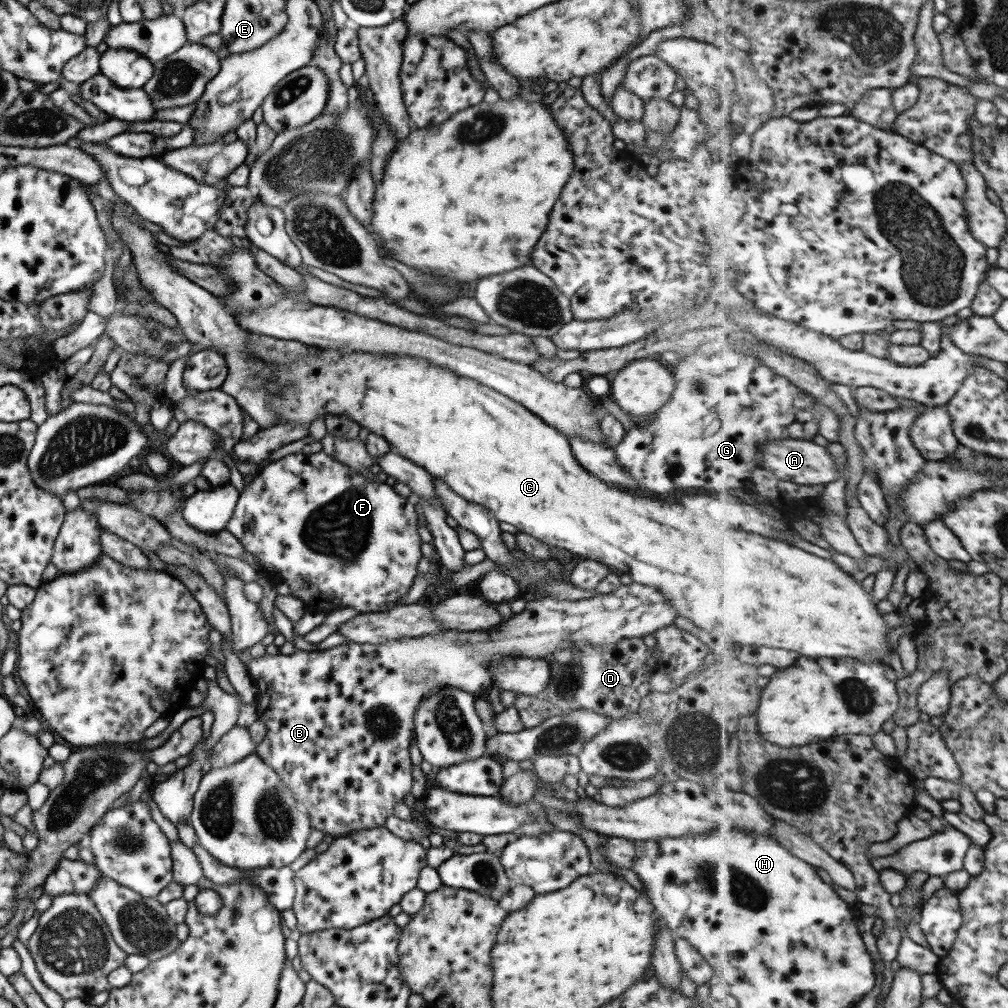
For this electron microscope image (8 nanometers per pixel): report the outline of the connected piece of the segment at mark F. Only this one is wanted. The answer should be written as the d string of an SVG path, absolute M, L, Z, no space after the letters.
M322 450L308 455L301 452L293 453L280 458L280 460L271 461L263 470L259 470L258 476L250 484L247 484L244 491L239 494L239 501L236 504L233 518L226 526L226 531L232 533L240 541L240 544L244 545L247 552L257 554L265 568L271 570L271 574L277 582L288 584L290 595L304 603L305 613L330 615L334 611L348 607L356 609L358 613L372 613L382 609L382 605L396 603L398 599L404 599L408 595L418 574L418 569L416 569L418 562L423 556L418 523L418 515L416 515L414 506L408 502L408 498L395 492L392 482L368 482L360 473L356 473L342 462L332 459Z

